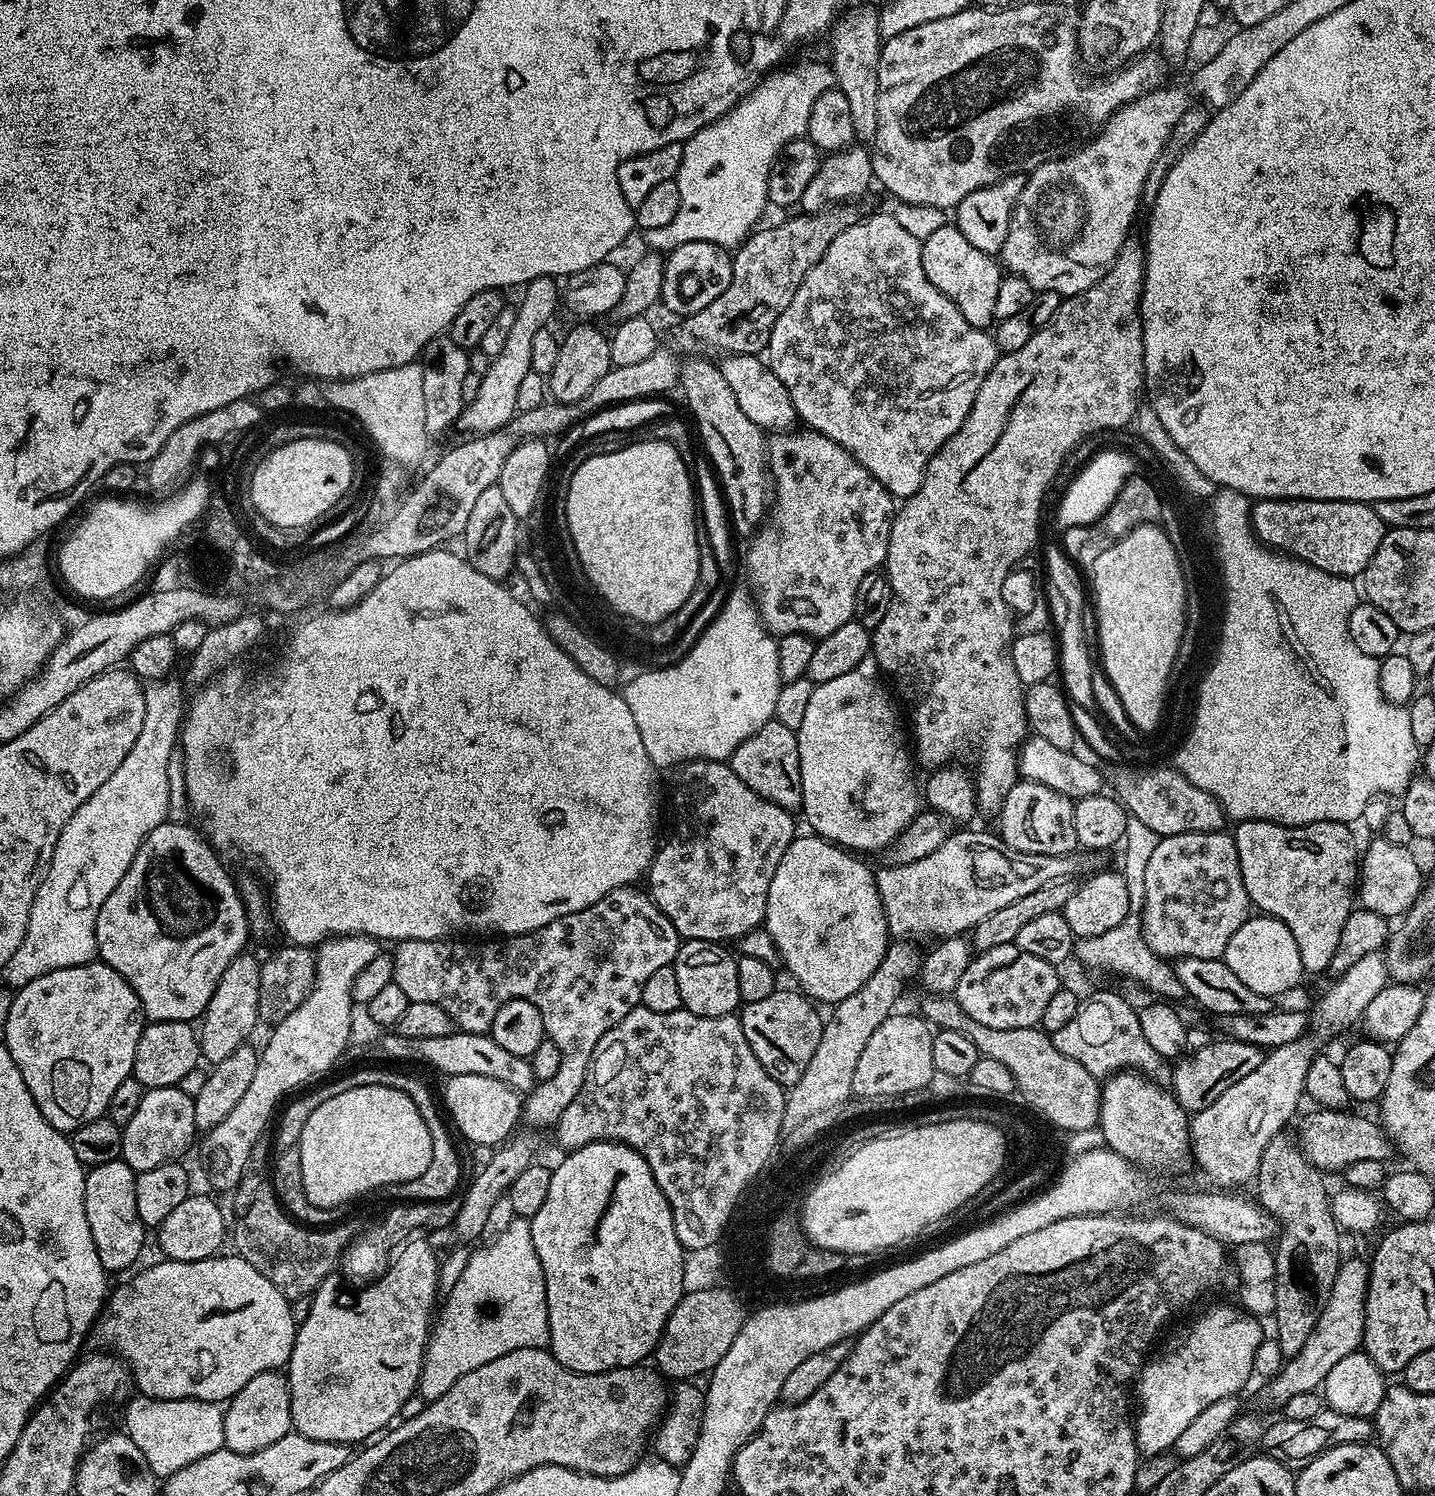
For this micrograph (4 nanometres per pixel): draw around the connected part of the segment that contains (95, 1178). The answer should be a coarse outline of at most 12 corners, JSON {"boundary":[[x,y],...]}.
{"boundary":[[123,1158],[88,1168],[86,1222],[109,1274],[127,1273],[146,1229]]}

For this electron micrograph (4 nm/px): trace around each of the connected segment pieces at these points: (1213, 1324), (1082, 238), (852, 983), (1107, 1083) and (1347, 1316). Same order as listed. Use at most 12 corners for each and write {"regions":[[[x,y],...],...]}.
{"regions":[[[1220,1304],[1138,1377],[1136,1443],[1169,1451],[1236,1396],[1266,1340]],[[1161,86],[1027,173],[998,254],[1036,292],[1112,269],[1189,107]],[[797,835],[762,926],[795,987],[835,1006],[890,943],[873,869]],[[1143,1072],[1100,1089],[1098,1132],[1137,1166],[1189,1163],[1190,1116]],[[1345,1259],[1318,1322],[1260,1400],[1283,1409],[1361,1351],[1369,1265]]]}

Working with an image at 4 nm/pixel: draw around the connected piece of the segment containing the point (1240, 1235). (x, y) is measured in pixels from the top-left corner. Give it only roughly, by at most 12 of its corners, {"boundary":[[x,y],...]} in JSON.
{"boundary":[[1172,1192],[1167,1215],[1225,1246],[1269,1243],[1280,1221],[1235,1192]]}

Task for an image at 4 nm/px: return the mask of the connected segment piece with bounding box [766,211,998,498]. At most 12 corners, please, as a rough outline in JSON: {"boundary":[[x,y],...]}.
{"boundary":[[892,214],[842,230],[766,363],[893,498],[998,349]]}

